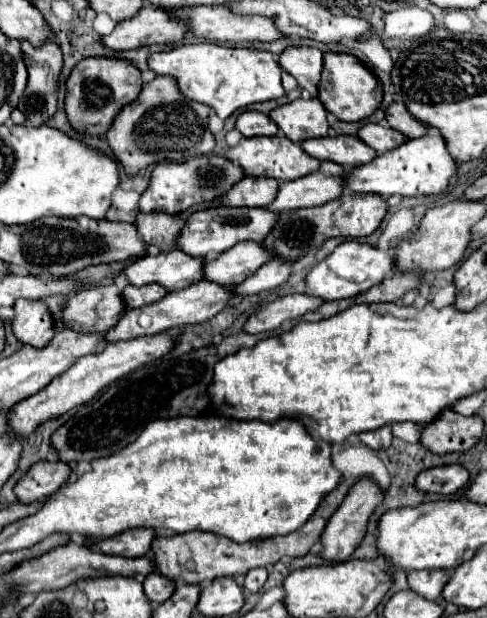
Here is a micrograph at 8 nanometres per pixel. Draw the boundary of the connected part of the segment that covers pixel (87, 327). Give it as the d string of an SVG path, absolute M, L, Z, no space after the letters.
M115 283L73 293L63 309L63 325L77 333L105 333L119 321L125 305Z

